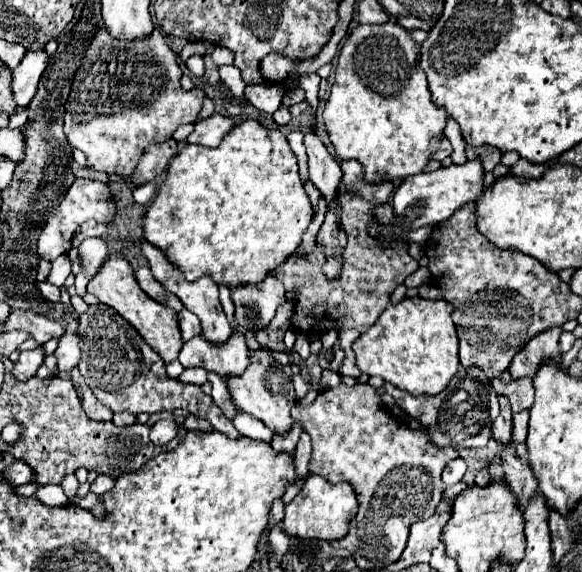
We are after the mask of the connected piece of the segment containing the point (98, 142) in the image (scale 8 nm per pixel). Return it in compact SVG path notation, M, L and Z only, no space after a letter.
M101 25L97 37L93 37L93 45L85 51L85 59L81 59L81 67L73 77L73 87L65 103L65 135L69 143L87 155L93 169L129 177L145 147L171 139L179 125L197 119L205 95L199 89L183 91L179 83L181 75L183 71L175 61L175 53L159 29L153 29L149 39L133 39L133 43L129 43L129 39L113 39Z

